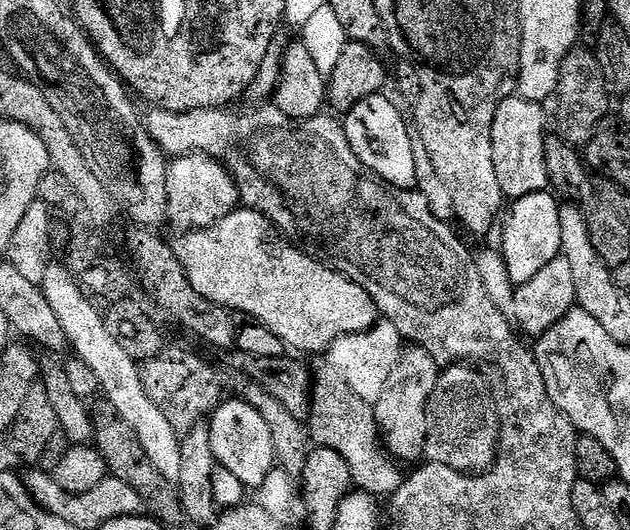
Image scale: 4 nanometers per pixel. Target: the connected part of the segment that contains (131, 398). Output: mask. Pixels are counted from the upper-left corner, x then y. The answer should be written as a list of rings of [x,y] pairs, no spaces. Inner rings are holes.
[[[51,262],[47,266],[40,286],[48,305],[52,305],[52,313],[56,313],[56,318],[60,320],[60,329],[64,329],[67,344],[71,348],[74,346],[73,354],[82,359],[88,369],[92,369],[99,388],[103,392],[106,390],[109,410],[124,420],[128,429],[137,437],[146,460],[161,475],[177,476],[180,469],[180,435],[174,432],[174,427],[170,424],[171,416],[148,397],[142,385],[139,364],[128,357],[128,353],[124,353],[116,341],[112,341],[99,308],[86,298],[86,294],[74,282],[70,270],[61,262]]]

